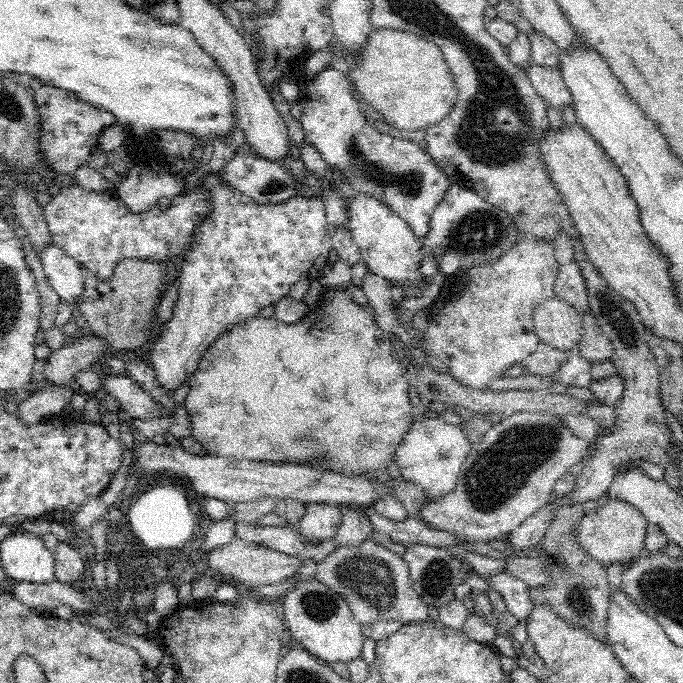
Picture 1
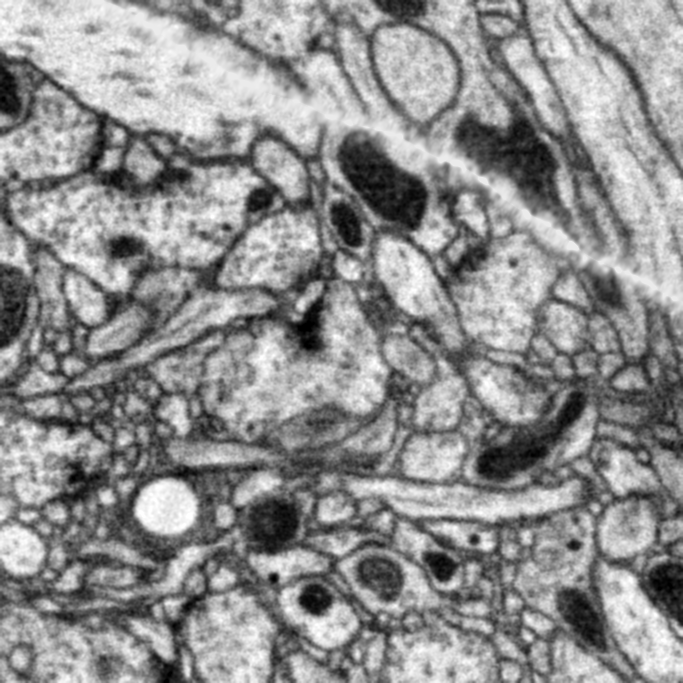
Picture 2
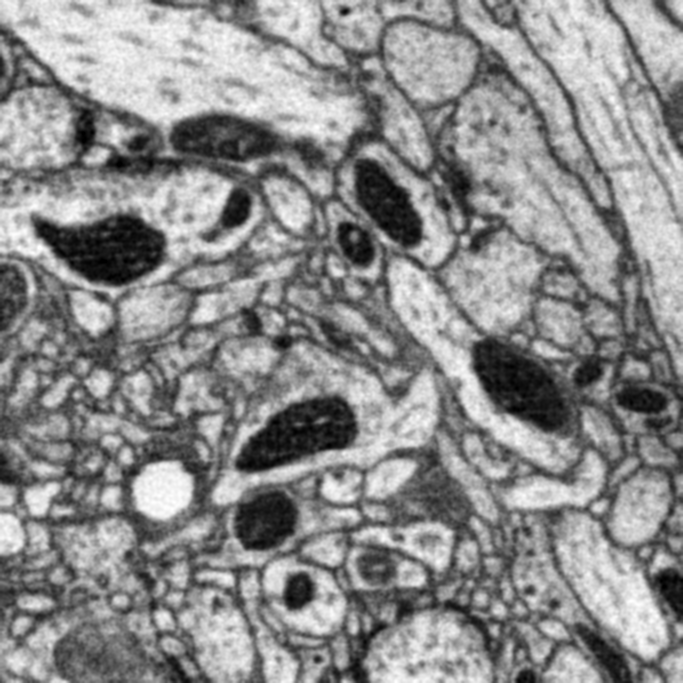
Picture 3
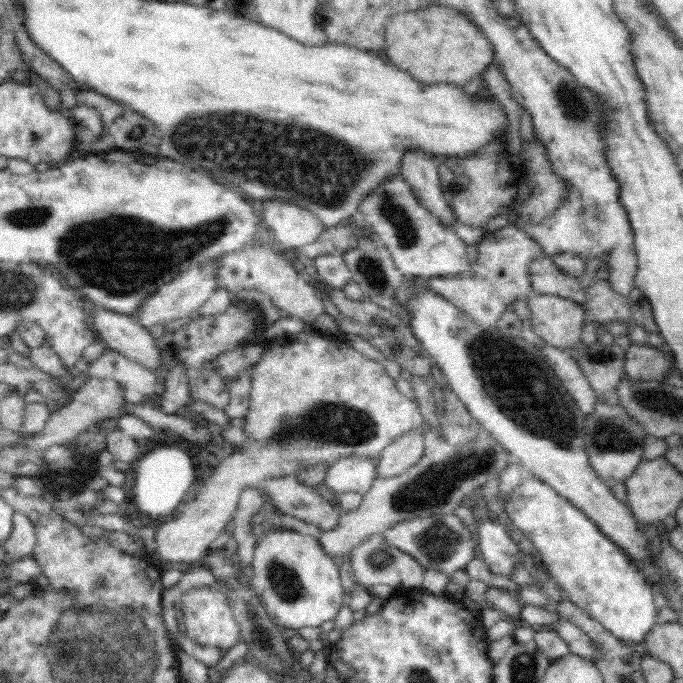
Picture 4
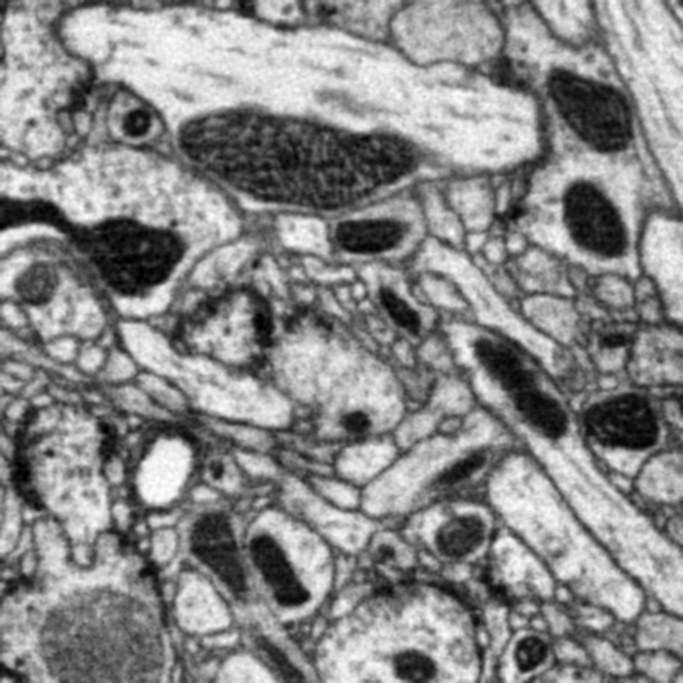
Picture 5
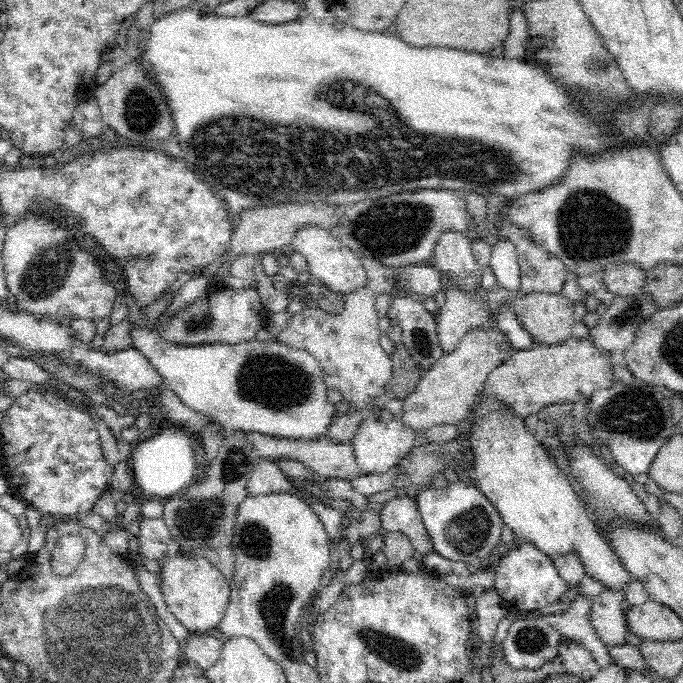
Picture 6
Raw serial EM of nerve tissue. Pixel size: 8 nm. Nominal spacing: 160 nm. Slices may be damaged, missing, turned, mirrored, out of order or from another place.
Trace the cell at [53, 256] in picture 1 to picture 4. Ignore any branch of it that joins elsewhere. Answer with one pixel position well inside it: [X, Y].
[116, 330]

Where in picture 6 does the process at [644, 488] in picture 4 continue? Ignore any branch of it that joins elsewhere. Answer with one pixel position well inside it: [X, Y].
[680, 464]

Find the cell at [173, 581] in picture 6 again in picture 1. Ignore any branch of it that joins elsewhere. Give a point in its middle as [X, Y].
[229, 655]

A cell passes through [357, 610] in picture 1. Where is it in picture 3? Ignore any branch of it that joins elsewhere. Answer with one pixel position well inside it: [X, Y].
[371, 570]

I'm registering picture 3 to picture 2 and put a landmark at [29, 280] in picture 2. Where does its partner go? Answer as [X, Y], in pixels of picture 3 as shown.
[24, 277]

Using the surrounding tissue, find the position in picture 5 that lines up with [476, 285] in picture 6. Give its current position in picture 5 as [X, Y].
[476, 285]

